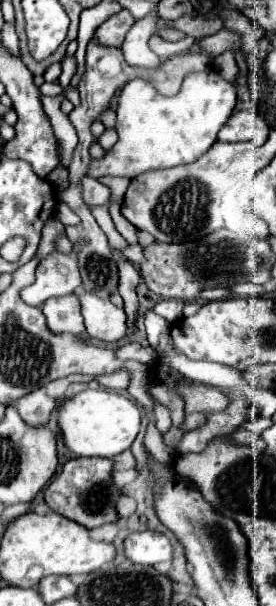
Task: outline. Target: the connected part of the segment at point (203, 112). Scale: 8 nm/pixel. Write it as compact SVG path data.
M216 69L188 73L182 81L180 93L174 97L160 95L144 79L132 79L130 83L124 85L124 89L120 91L120 97L118 97L118 107L116 107L118 141L110 151L106 151L104 157L92 159L92 163L88 165L88 177L100 179L104 175L110 175L110 177L134 179L148 171L170 169L170 167L194 163L214 145L216 135L222 129L222 125L228 121L228 117L232 115L234 105L236 105L236 87L234 87L234 83L230 83L222 75L218 75Z

